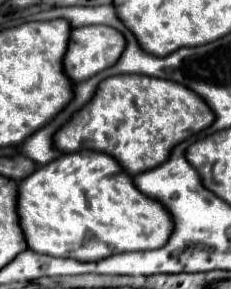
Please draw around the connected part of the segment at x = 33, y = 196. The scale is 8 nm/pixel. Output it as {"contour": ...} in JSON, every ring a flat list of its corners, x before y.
{"contour":[[81,150,71,154,61,154,53,162,39,166,33,174,21,180,19,196,17,196,17,214,19,224,25,236,25,244,29,250,47,256,63,256,73,260,101,260,117,252,135,252,135,250,155,250,161,248,171,232,173,220,165,206,143,196,129,174,123,172,119,164,115,164,107,154]]}

